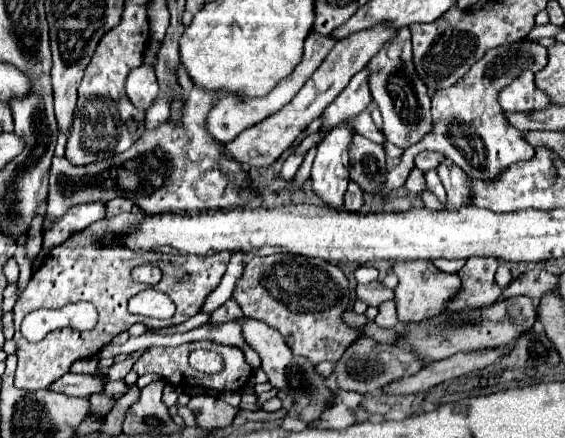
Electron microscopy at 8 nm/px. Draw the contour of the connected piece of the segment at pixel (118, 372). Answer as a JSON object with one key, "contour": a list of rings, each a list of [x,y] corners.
{"contour":[[[138,350],[138,352],[132,352],[128,359],[123,362],[113,364],[107,368],[99,368],[102,375],[108,377],[110,380],[123,380],[125,376],[131,371],[134,363],[146,350]]]}

